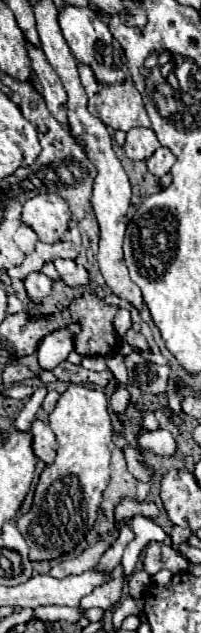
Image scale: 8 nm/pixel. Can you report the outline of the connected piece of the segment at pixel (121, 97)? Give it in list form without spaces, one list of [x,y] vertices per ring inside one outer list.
[[[79,63],[81,83],[89,95],[89,113],[99,117],[107,127],[129,131],[133,127],[151,127],[139,91],[133,81],[123,85],[101,85],[87,65]]]

